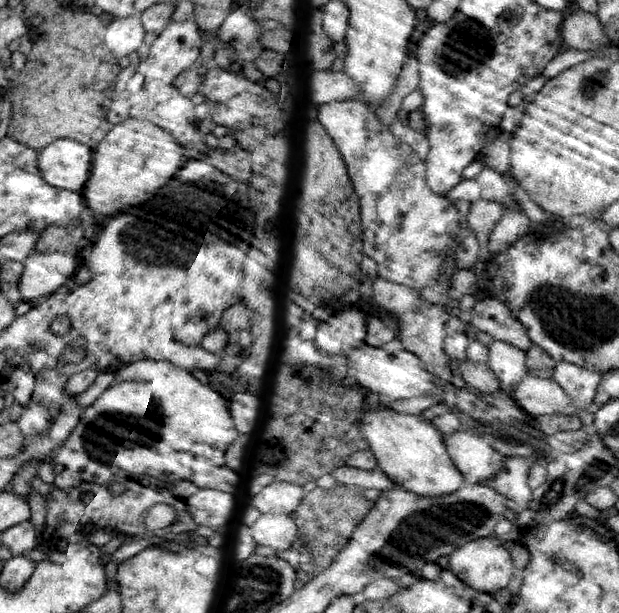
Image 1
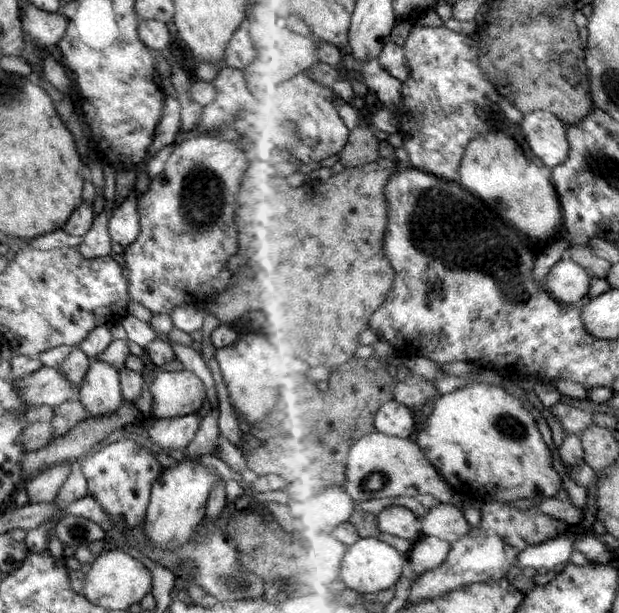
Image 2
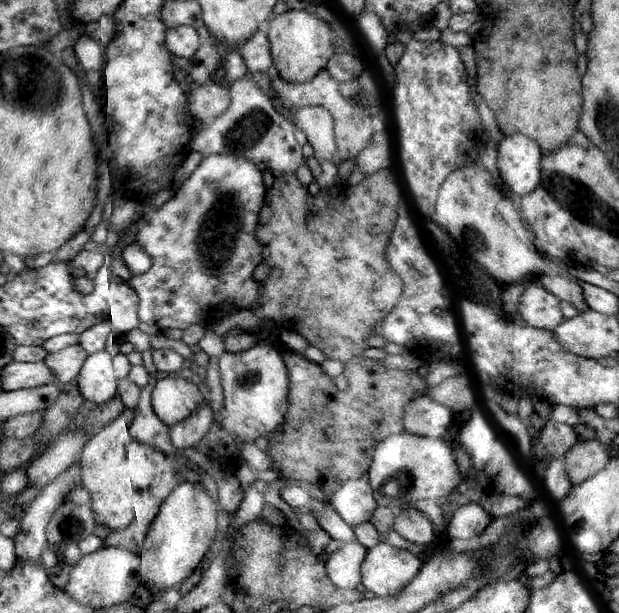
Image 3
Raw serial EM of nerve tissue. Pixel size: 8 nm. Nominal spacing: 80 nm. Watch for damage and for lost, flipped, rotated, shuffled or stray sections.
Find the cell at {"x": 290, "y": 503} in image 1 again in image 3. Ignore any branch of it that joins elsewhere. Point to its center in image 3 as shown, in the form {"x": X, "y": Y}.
{"x": 355, "y": 504}

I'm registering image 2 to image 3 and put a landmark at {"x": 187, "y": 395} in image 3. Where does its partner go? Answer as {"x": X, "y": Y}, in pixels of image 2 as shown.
{"x": 185, "y": 392}

